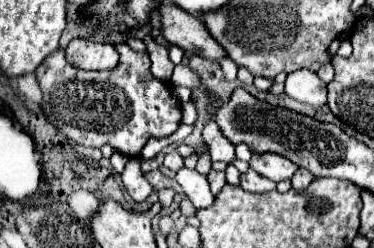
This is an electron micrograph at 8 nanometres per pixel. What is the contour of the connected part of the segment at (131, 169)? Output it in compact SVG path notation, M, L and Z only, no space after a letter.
M129 159L121 173L121 179L123 179L127 193L135 201L145 201L153 191L153 187L147 183L147 179L141 173L141 159Z

